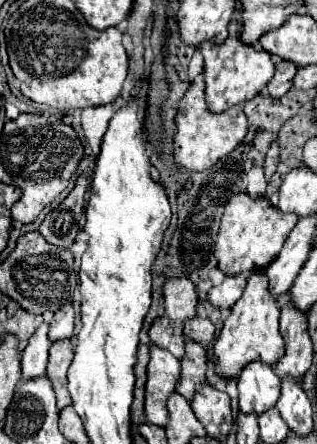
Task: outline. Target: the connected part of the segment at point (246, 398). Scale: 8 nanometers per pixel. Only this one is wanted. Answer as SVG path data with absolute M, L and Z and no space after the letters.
M247 365L239 375L239 411L261 415L275 407L281 395L281 379L267 365Z

